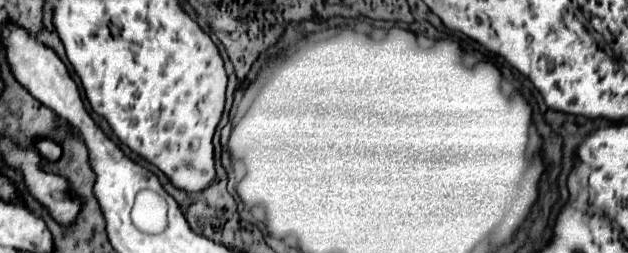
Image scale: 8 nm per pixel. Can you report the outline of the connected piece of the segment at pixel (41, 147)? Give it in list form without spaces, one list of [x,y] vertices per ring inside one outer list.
[[[37,138],[37,140],[35,140],[35,150],[37,150],[43,158],[47,158],[49,162],[51,162],[51,160],[57,162],[57,160],[61,158],[61,154],[63,154],[61,146],[59,146],[57,142],[53,142],[51,138]]]

